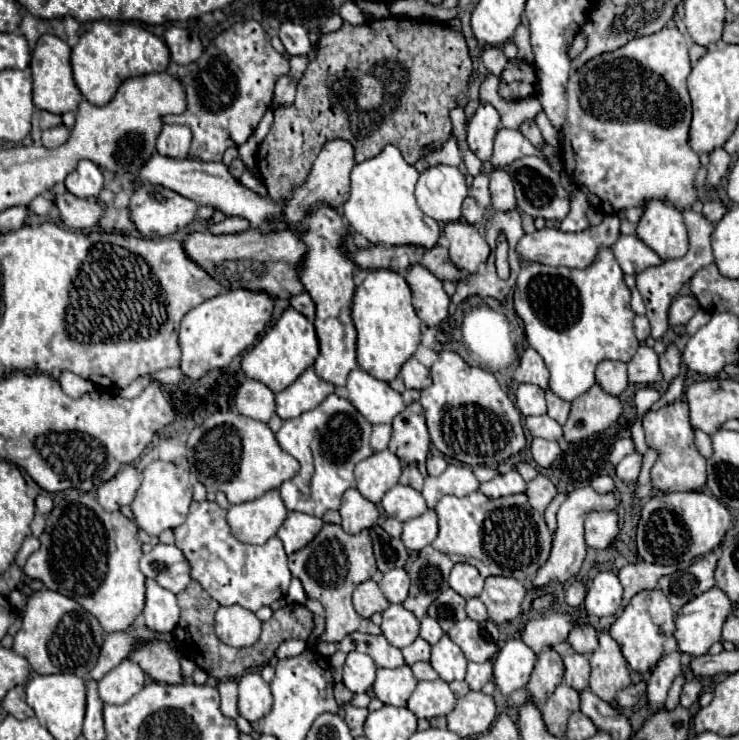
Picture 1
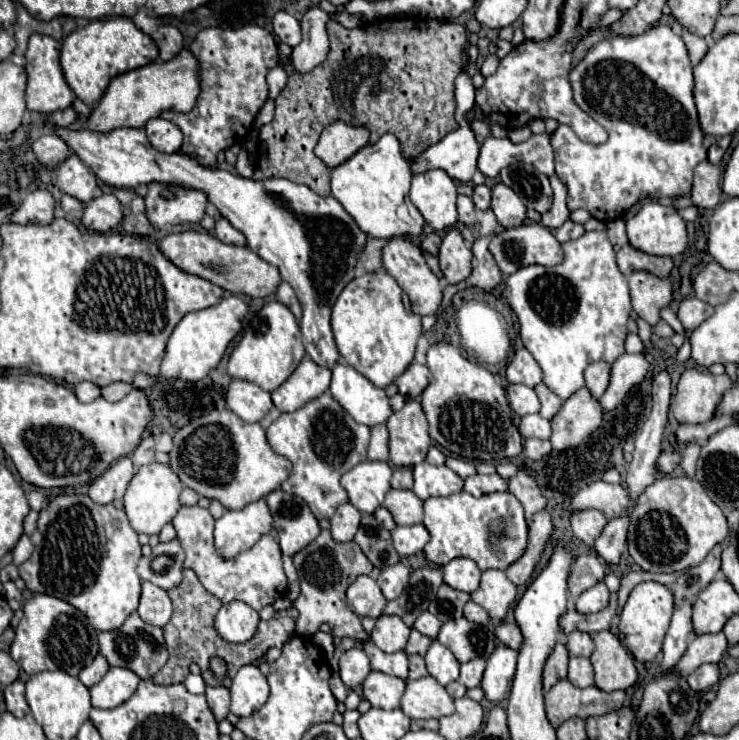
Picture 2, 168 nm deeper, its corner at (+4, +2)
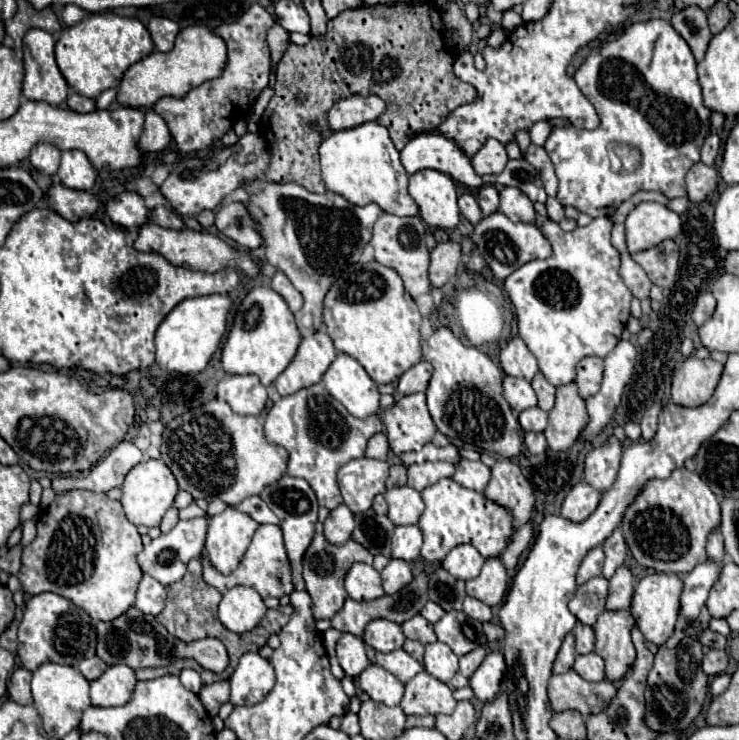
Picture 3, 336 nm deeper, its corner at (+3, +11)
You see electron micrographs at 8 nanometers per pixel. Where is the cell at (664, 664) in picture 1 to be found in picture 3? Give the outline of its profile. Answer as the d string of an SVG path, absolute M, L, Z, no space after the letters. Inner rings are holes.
M704 561L694 567L692 573L684 579L684 591L682 591L682 609L680 615L686 621L696 621L700 607L706 603L708 593L712 585L718 581L722 571L722 565L716 561Z

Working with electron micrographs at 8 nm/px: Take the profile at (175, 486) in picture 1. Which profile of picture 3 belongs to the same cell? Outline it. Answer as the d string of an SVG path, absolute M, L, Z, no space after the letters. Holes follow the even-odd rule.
M148 459L138 463L124 479L122 483L122 497L120 503L124 507L126 519L134 525L146 525L146 527L156 527L160 525L164 513L172 507L174 497L178 493L178 485L174 481L174 475L170 469L166 469L166 463L162 459Z

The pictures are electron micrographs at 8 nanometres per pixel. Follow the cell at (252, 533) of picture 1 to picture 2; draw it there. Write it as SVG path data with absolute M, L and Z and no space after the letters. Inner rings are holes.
M265 498L247 504L243 510L227 510L215 522L215 546L223 558L249 550L261 536L273 530L273 516Z

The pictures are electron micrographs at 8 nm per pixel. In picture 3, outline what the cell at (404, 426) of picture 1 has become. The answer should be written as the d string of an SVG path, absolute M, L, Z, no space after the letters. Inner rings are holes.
M414 393L398 399L392 407L384 409L382 423L386 427L386 437L390 449L396 455L406 451L420 451L432 441L436 425L428 413L426 395Z

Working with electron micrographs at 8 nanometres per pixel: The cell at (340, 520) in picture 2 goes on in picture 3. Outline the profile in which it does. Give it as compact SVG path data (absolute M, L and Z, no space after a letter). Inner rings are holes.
M340 505L338 509L330 511L328 519L324 521L324 537L332 545L344 545L354 531L354 515L346 505Z

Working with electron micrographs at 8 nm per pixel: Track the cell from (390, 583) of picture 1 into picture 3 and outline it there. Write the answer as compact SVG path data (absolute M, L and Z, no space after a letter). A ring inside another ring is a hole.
M390 559L390 563L382 571L382 587L388 595L398 593L412 581L412 569L402 559Z

